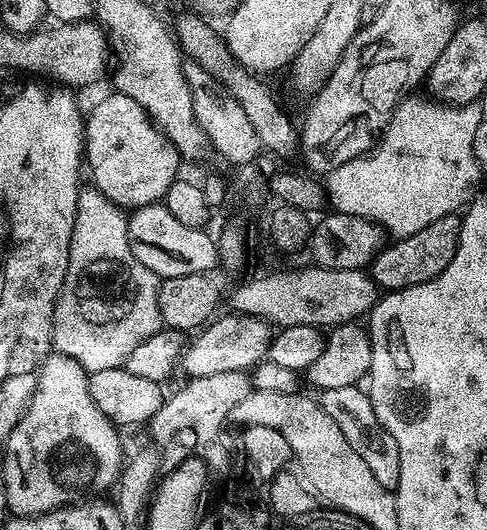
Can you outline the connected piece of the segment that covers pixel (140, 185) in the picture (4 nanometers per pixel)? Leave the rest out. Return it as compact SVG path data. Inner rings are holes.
M116 91L110 94L110 97L103 98L90 113L87 113L83 157L87 162L88 176L89 173L93 176L92 184L99 191L103 191L107 199L111 199L126 211L164 202L167 191L177 180L177 172L183 155L173 146L173 140L163 130L157 128L157 124L148 111L139 107L139 103L135 103L135 99Z

